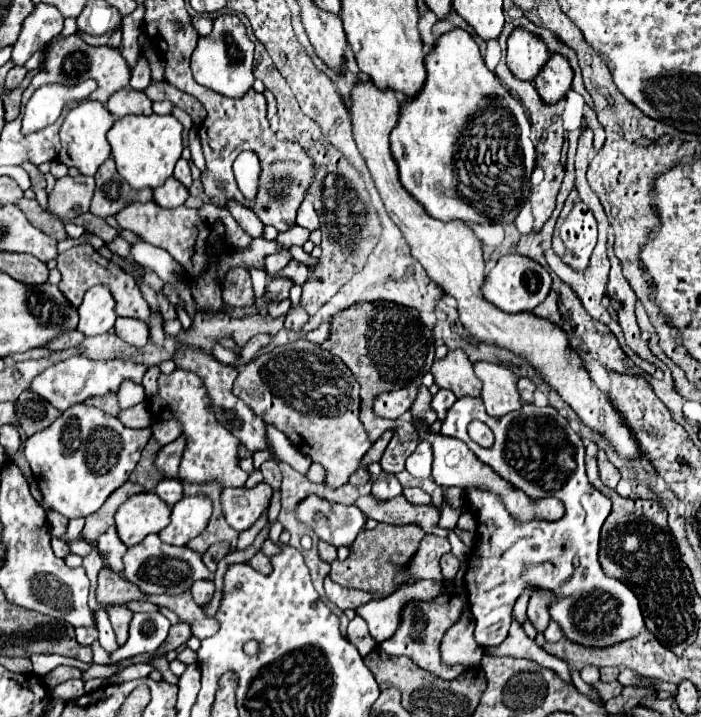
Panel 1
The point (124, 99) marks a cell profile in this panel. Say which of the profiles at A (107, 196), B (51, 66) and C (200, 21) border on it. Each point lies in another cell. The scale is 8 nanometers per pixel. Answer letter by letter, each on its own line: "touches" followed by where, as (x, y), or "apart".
A: apart
B: touches (115, 92)
C: apart

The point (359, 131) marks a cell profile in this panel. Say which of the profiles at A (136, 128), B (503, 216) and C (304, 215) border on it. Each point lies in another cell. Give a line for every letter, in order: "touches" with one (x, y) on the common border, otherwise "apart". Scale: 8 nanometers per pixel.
A: apart
B: touches (405, 187)
C: apart

